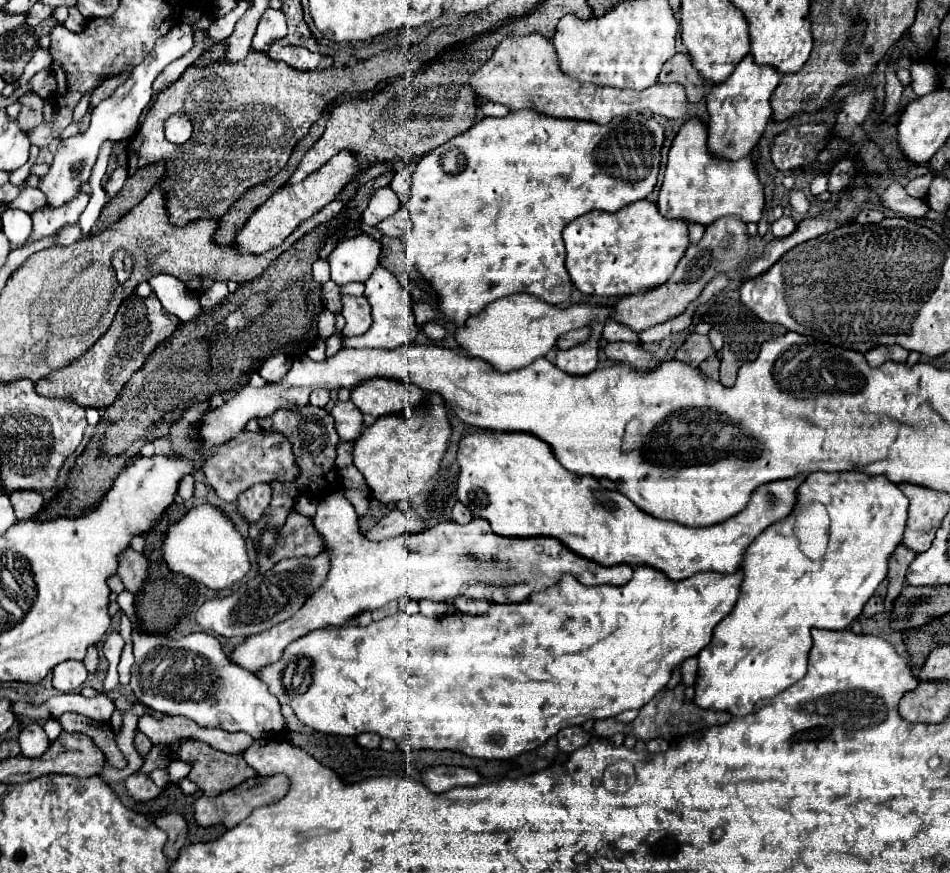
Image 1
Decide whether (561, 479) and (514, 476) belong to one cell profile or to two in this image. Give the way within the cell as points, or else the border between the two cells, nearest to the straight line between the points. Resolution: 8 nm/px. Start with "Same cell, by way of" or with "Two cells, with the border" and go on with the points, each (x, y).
Same cell, by way of (557, 474)

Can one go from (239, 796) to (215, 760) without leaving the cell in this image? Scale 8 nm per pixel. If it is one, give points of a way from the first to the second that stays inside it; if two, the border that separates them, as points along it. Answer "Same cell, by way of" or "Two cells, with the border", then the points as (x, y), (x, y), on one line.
Two cells, with the border (200, 795), (215, 797), (257, 776)

